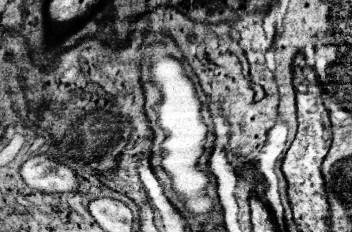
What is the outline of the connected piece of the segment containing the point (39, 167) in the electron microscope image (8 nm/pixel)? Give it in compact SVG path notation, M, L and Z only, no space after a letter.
M44 154L28 158L22 168L24 182L40 192L72 192L78 188L76 174L56 160L50 160Z

